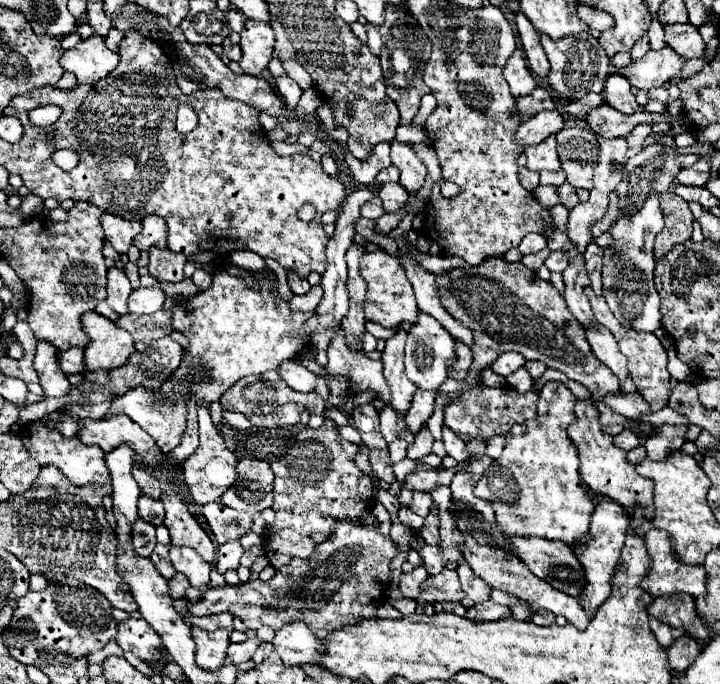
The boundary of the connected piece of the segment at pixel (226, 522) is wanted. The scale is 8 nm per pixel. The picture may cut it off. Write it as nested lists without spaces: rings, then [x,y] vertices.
[[[217,501],[203,505],[201,513],[219,545],[223,545],[227,541],[239,541],[245,533],[249,533],[251,523],[253,523],[249,513],[235,511]]]

